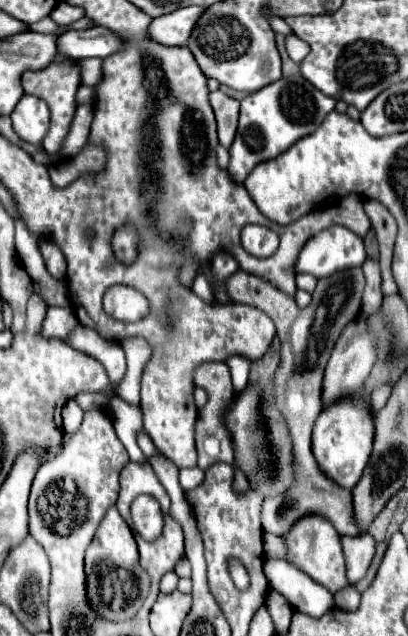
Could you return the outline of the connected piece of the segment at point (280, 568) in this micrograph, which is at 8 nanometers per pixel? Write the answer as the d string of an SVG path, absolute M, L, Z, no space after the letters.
M264 559L264 573L270 589L282 593L300 613L322 617L334 607L334 597L328 589L322 589L322 585L314 583L300 569L282 559Z

